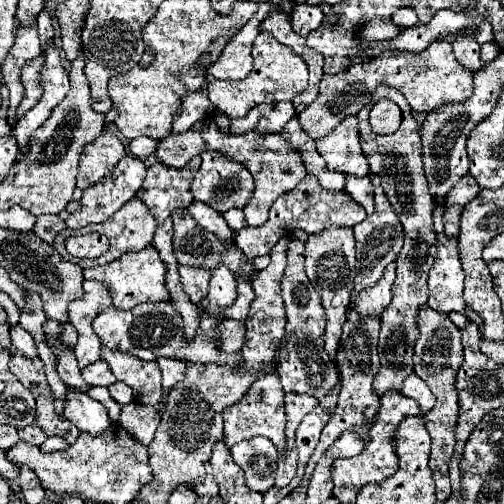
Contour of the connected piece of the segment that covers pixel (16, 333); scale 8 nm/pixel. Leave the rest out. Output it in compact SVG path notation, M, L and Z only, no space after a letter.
M14 326L14 328L10 330L10 340L12 340L12 346L14 346L22 356L28 356L28 358L36 358L36 356L38 356L34 338L32 338L32 334L26 332L24 328Z

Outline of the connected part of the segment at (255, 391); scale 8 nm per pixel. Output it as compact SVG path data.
M268 374L260 380L256 380L250 390L242 396L240 402L232 404L228 410L224 410L224 444L226 448L232 448L234 444L248 440L252 436L266 436L274 442L276 448L284 450L284 390L280 388L280 380L276 374Z

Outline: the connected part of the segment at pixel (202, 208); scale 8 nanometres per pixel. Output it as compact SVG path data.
M194 200L194 202L188 206L188 212L192 214L192 218L194 218L200 226L204 226L206 230L214 232L216 236L224 238L226 242L234 238L234 232L228 228L228 224L226 224L226 220L222 218L222 214L216 212L214 208L208 208L208 204L200 204L198 200Z

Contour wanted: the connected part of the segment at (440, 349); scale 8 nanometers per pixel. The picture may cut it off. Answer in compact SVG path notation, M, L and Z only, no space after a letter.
M422 306L418 314L420 336L414 346L414 372L428 382L432 394L436 396L436 406L422 416L430 436L432 436L432 454L430 454L430 470L436 482L436 498L446 500L450 496L450 478L448 478L448 460L454 452L454 430L458 420L458 392L456 392L456 372L464 362L462 350L462 334L456 324L448 318L448 314L440 314L428 306Z

